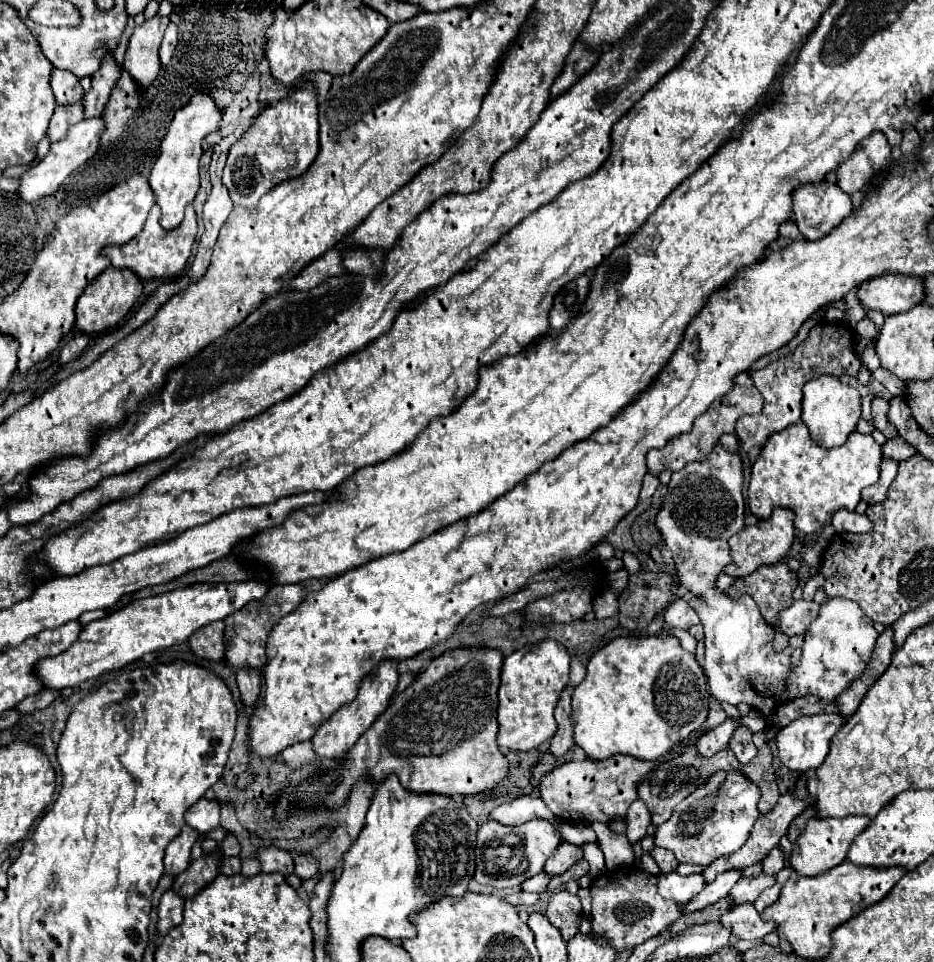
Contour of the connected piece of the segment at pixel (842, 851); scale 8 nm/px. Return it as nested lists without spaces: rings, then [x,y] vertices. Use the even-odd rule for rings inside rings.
[[[850,815],[848,819],[816,819],[812,817],[806,825],[806,831],[794,841],[794,849],[790,855],[790,867],[802,877],[816,877],[822,875],[824,871],[836,867],[842,863],[848,855],[848,849],[854,841],[854,837],[868,827],[870,819],[868,817],[854,817]]]

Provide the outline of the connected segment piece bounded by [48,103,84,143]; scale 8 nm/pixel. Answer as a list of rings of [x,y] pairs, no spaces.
[[[76,103],[76,105],[68,105],[68,107],[62,107],[58,105],[52,119],[50,119],[50,125],[48,125],[48,137],[50,137],[50,143],[54,141],[60,141],[64,139],[66,131],[76,125],[78,121],[82,121],[82,103]]]

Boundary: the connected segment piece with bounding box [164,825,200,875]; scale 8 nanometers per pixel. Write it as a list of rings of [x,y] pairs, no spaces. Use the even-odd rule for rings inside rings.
[[[184,825],[180,835],[176,835],[176,839],[172,839],[172,843],[166,847],[166,855],[164,855],[164,873],[168,875],[178,875],[182,873],[188,863],[190,863],[190,849],[192,845],[198,841],[198,833],[192,831],[192,827]]]

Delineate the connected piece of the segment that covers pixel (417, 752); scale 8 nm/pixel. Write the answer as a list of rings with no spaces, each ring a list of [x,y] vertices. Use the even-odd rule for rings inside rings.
[[[454,649],[434,659],[416,681],[400,695],[394,695],[388,709],[376,719],[376,723],[356,741],[356,745],[348,751],[344,767],[336,769],[320,779],[310,779],[292,787],[282,795],[282,803],[278,809],[278,819],[284,819],[284,805],[298,801],[306,807],[340,807],[348,797],[352,785],[362,779],[366,773],[374,781],[382,781],[386,775],[396,773],[400,783],[408,791],[420,793],[444,793],[444,795],[476,795],[484,791],[496,789],[508,775],[508,759],[502,755],[496,743],[498,721],[498,685],[500,685],[500,667],[502,653],[498,649]]]

